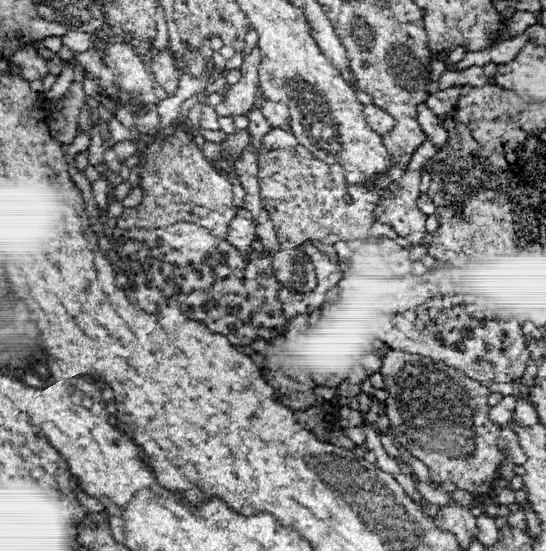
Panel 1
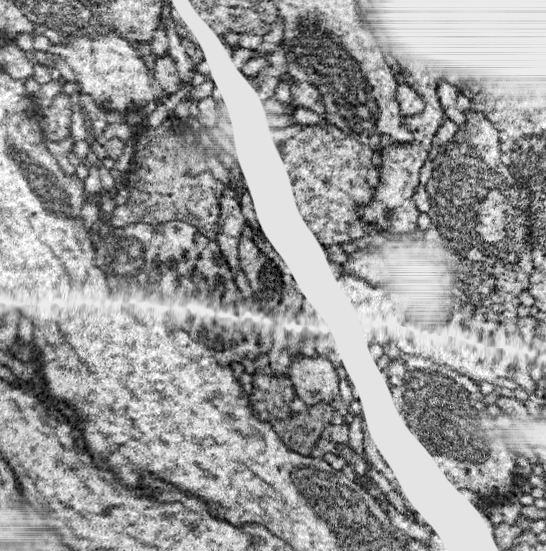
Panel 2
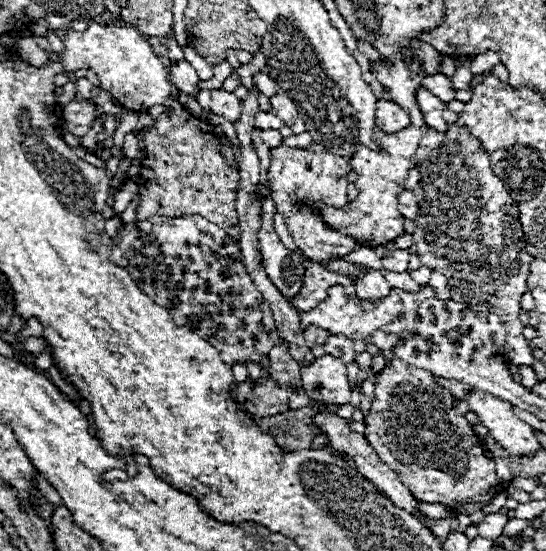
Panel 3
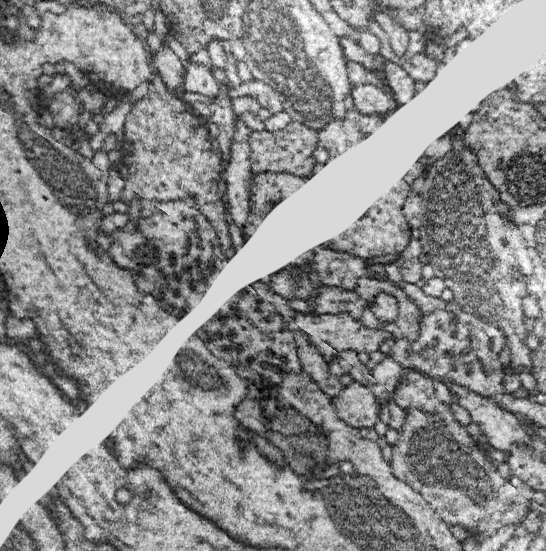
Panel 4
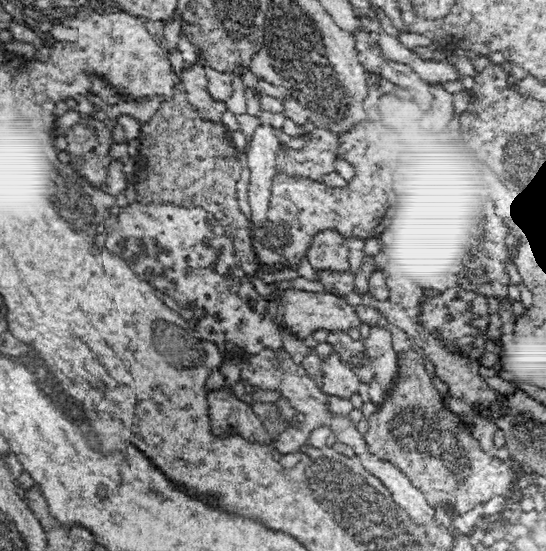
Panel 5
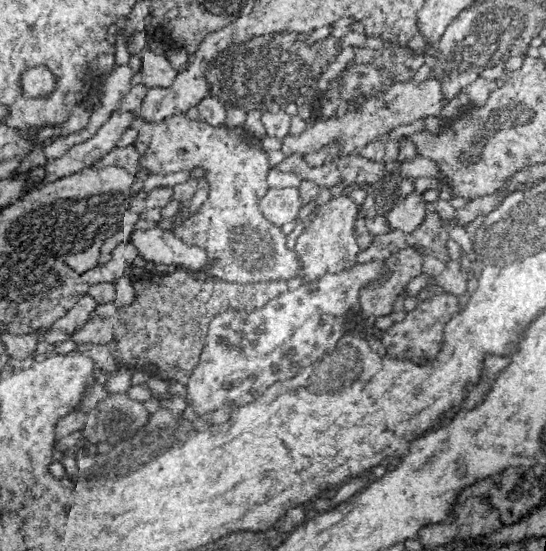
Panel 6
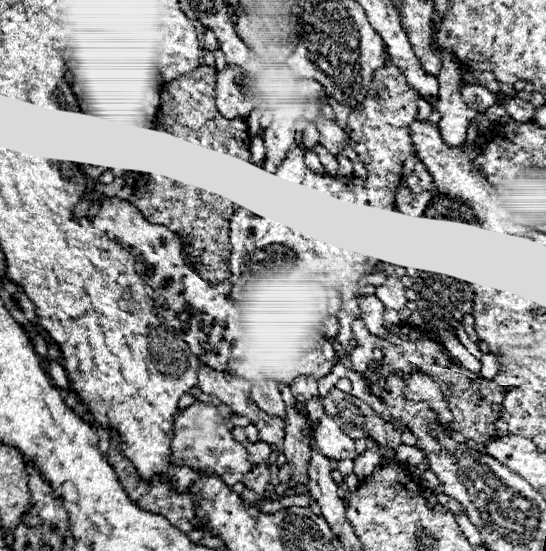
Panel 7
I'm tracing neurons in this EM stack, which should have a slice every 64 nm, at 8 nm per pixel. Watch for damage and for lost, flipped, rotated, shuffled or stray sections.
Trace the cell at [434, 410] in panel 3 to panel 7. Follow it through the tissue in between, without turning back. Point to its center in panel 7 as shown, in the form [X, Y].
[402, 540]

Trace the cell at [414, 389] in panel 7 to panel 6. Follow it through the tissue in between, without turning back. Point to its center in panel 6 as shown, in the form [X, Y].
[402, 103]

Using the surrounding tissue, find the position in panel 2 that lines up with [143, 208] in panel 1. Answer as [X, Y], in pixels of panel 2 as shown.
[136, 206]

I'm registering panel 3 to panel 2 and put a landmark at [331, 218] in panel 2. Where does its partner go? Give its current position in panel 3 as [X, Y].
[318, 229]

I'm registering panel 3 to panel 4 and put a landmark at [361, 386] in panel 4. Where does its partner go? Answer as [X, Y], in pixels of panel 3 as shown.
[336, 363]

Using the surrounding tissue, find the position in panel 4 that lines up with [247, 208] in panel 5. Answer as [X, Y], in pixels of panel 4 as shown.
[227, 202]

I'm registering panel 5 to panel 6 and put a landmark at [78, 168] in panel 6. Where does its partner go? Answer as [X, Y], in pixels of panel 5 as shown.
[356, 50]

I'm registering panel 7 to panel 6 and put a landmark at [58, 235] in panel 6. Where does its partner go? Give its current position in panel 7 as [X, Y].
[321, 35]

